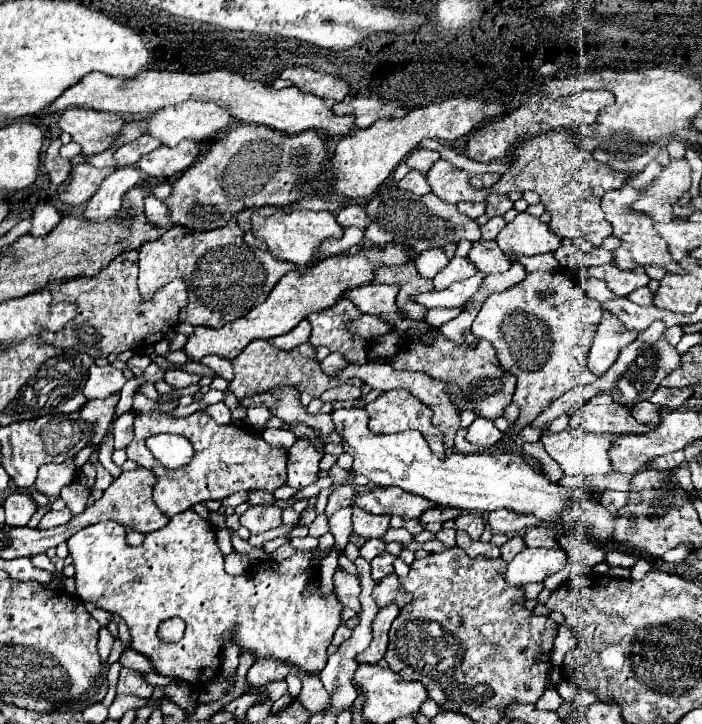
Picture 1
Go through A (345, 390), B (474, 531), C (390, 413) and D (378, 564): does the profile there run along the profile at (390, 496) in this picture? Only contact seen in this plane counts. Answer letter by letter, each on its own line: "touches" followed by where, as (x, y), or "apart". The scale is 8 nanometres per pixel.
A: apart
B: apart
C: apart
D: apart

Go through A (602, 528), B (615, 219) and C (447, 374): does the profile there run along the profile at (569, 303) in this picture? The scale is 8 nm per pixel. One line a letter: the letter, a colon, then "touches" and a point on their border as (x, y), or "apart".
A: touches (548, 479)
B: apart
C: touches (498, 359)

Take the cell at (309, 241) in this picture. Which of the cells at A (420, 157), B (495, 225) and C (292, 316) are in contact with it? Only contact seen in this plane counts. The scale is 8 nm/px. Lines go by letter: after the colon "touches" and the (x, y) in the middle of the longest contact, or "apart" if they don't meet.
A: apart
B: apart
C: touches (307, 267)

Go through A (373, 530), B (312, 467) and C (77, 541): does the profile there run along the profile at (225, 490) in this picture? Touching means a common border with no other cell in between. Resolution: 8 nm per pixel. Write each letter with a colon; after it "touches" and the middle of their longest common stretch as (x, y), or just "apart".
A: apart
B: touches (286, 467)
C: touches (181, 512)

